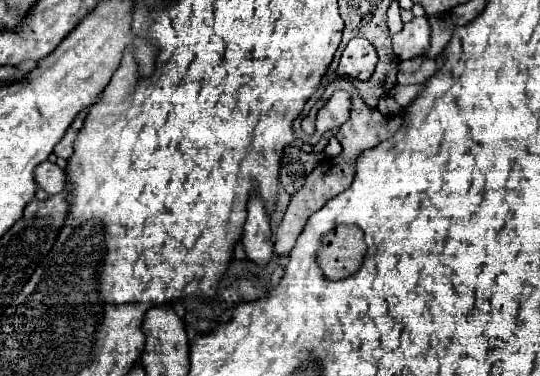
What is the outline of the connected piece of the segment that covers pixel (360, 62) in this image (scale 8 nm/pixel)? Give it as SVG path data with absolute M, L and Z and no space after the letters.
M359 36L353 38L343 50L341 62L337 66L337 76L365 82L371 78L375 64L377 64L375 48L371 48L371 42L367 42L367 38Z

